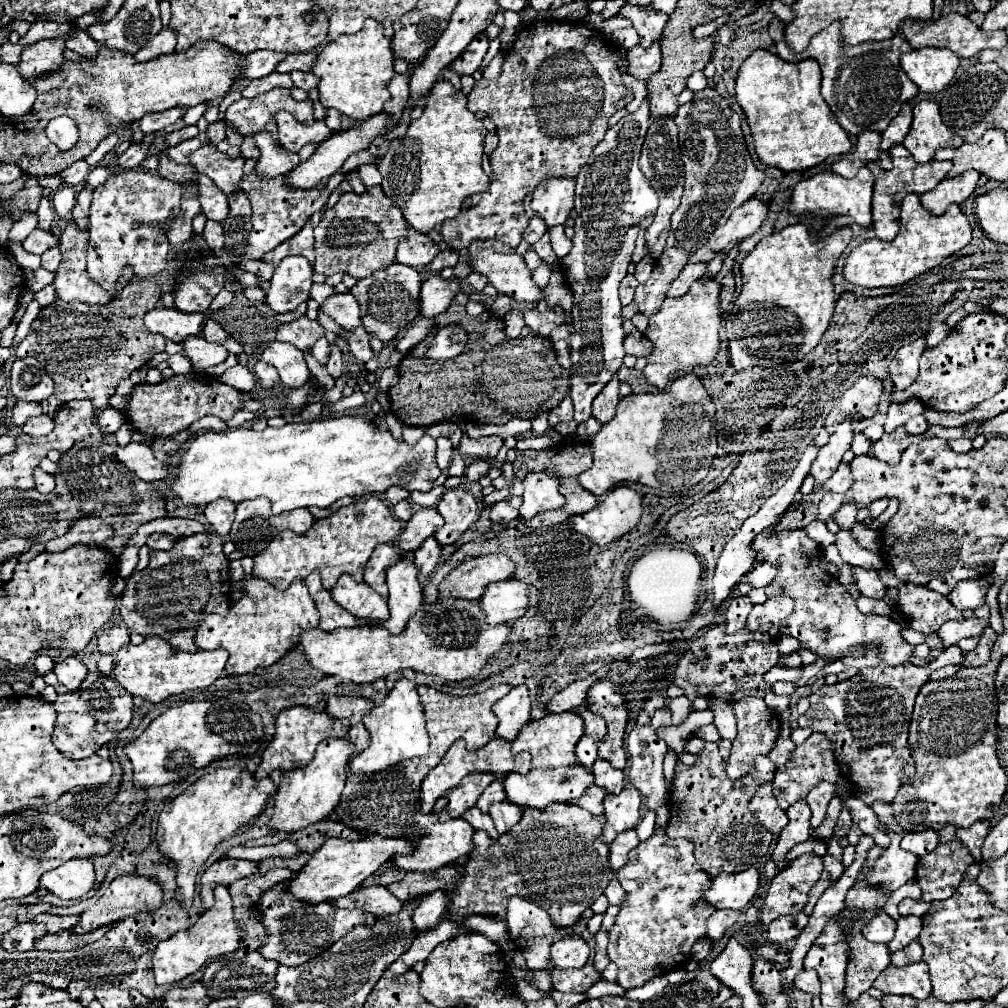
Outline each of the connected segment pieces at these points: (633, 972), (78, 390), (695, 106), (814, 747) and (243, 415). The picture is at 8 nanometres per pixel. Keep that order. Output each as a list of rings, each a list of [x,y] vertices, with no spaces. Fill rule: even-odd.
[[[657,830],[649,840],[641,842],[635,850],[631,850],[627,864],[617,870],[617,880],[627,892],[627,896],[621,904],[617,922],[609,932],[608,956],[611,962],[617,964],[617,984],[625,990],[643,986],[655,976],[663,976],[677,970],[681,964],[691,960],[693,944],[699,938],[707,936],[705,922],[715,912],[715,906],[703,900],[703,888],[709,888],[713,878],[697,864],[693,850],[695,846],[689,840],[671,840],[665,832]]]
[[[153,280],[131,282],[115,300],[105,306],[63,302],[43,308],[33,320],[27,338],[15,348],[17,358],[33,356],[45,362],[45,372],[55,382],[55,396],[61,402],[91,400],[97,410],[109,406],[119,380],[145,366],[157,352],[165,352],[165,338],[145,328],[143,316],[155,308],[161,290]]]
[[[713,88],[695,92],[693,100],[679,106],[675,115],[675,124],[679,128],[679,148],[683,152],[685,168],[685,192],[679,208],[671,218],[671,230],[667,246],[657,260],[657,266],[645,286],[639,286],[635,292],[635,306],[641,314],[655,314],[663,300],[669,284],[679,276],[689,256],[707,244],[711,232],[725,224],[735,208],[755,196],[763,182],[763,172],[759,172],[747,152],[739,116],[729,108],[727,100],[717,94]]]
[[[811,734],[801,746],[793,750],[793,756],[795,758],[789,762],[789,770],[777,770],[773,780],[773,794],[777,796],[777,802],[783,810],[787,810],[791,804],[799,800],[805,800],[809,790],[815,788],[822,780],[836,783],[841,778],[839,765],[833,760],[831,744],[823,734]]]
[[[262,406],[255,412],[247,412],[245,409],[240,410],[235,414],[235,416],[233,416],[233,418],[231,418],[231,420],[227,421],[226,424],[229,428],[238,428],[242,426],[244,422],[259,418],[265,410],[265,406]]]

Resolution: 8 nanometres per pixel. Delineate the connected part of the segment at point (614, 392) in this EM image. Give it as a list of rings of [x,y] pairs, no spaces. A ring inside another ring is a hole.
[[[613,378],[603,392],[593,400],[593,418],[597,418],[601,424],[607,424],[615,416],[615,408],[619,402],[619,380]]]

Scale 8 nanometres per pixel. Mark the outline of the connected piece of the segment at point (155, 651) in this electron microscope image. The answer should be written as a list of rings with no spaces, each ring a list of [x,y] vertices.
[[[149,636],[143,644],[127,644],[115,654],[113,678],[131,694],[153,704],[163,702],[167,696],[181,694],[187,690],[205,690],[217,678],[223,676],[223,668],[227,662],[225,650],[209,650],[209,652],[181,652],[173,650],[169,642],[159,636]]]

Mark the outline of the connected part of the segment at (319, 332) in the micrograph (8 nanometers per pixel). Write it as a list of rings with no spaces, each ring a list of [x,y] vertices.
[[[301,316],[299,320],[289,322],[289,324],[281,324],[277,328],[279,342],[289,342],[303,352],[311,350],[313,344],[323,336],[325,336],[325,328],[317,320],[309,320],[307,316]]]

